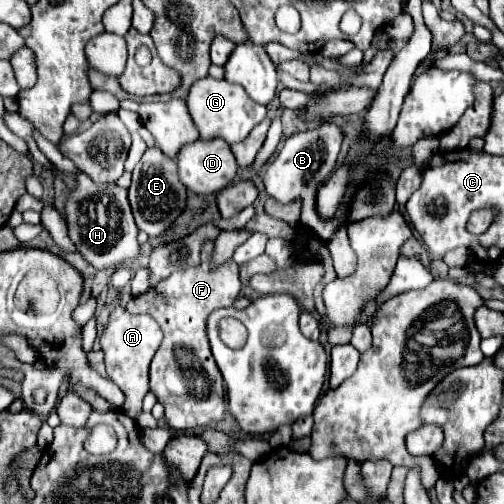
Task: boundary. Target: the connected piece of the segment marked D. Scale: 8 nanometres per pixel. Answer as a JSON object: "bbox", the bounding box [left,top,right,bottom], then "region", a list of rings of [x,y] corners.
{"bbox":[177,138,237,194],"region":[[[221,138],[197,140],[193,144],[187,144],[185,148],[181,148],[181,152],[177,156],[177,164],[179,164],[179,180],[187,186],[187,190],[191,190],[195,194],[215,194],[215,192],[223,190],[225,186],[229,186],[237,176],[235,156],[233,156],[229,144]]]}

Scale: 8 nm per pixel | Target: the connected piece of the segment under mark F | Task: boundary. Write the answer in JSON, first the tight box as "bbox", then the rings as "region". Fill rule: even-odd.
{"bbox":[125,240,241,432],"region":[[[207,240],[201,248],[201,264],[197,268],[173,272],[169,278],[149,288],[145,294],[133,296],[125,306],[131,314],[153,316],[165,334],[157,354],[151,360],[149,388],[163,404],[167,424],[177,432],[197,430],[205,424],[217,424],[217,420],[223,420],[225,416],[223,376],[213,360],[205,326],[207,316],[213,310],[233,306],[241,290],[241,280],[233,260],[211,268],[213,248],[215,242]]]}

